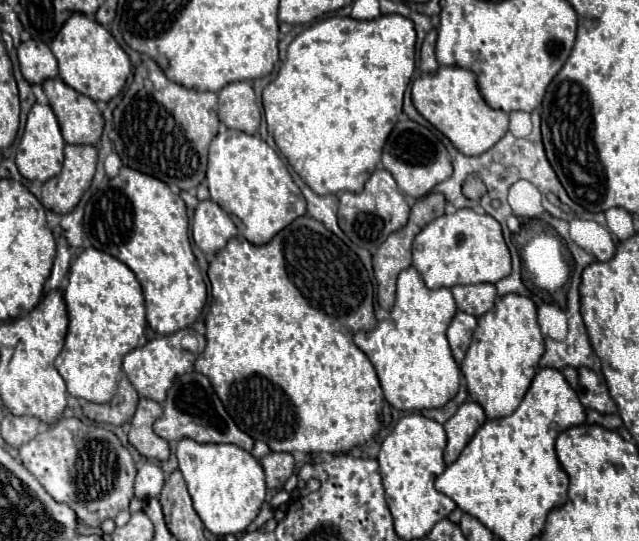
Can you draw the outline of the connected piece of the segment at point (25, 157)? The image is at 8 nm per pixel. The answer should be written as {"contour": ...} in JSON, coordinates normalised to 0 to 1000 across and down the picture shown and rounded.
{"contour":[[[53,190],[44,209],[38,250],[34,250],[34,261],[25,279],[28,316],[34,320],[34,327],[41,327],[47,335],[69,338],[72,331],[94,320],[97,301],[100,301],[100,257],[94,246],[91,220],[88,220],[85,205],[78,201],[78,194]]]}

